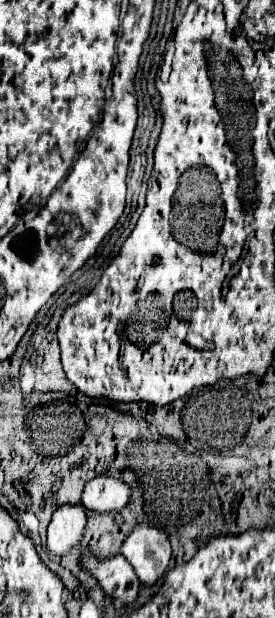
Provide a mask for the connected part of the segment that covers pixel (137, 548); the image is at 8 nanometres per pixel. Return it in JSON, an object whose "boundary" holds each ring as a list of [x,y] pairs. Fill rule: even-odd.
{"boundary":[[[138,526],[122,544],[122,554],[136,570],[140,582],[154,584],[170,568],[172,548],[168,536],[152,526]]]}

